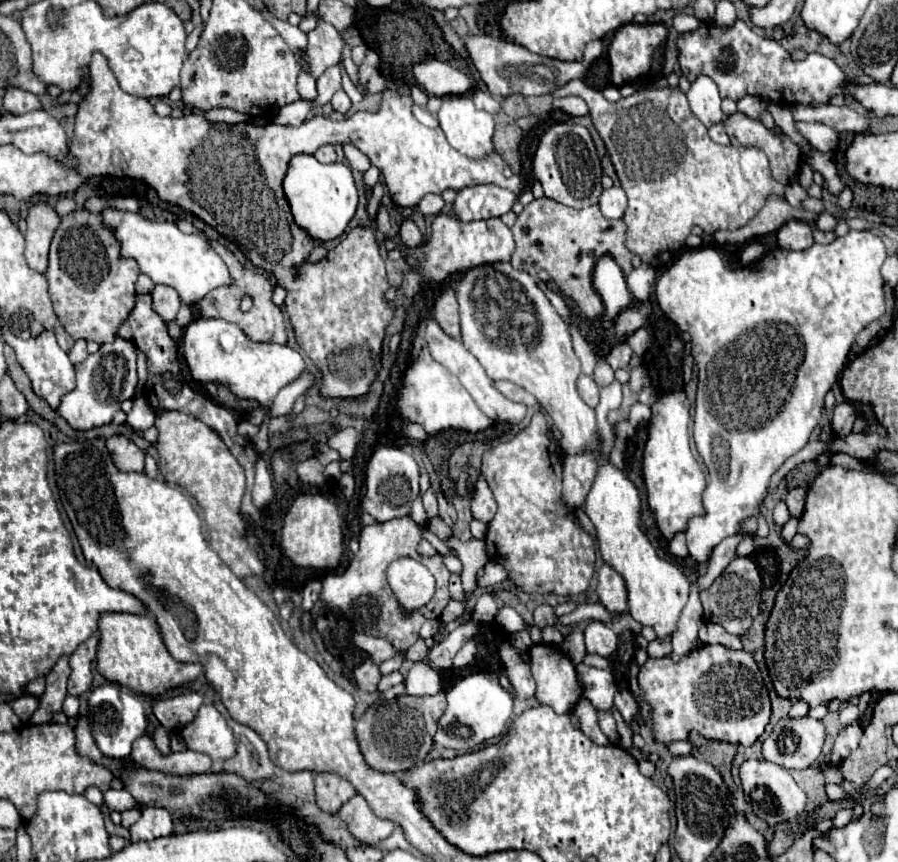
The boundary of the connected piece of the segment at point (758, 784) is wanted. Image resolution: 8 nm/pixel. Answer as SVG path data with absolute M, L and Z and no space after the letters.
M747 759L739 767L739 779L745 791L747 803L753 807L755 815L769 825L795 819L805 809L805 793L799 789L799 785L793 781L793 777L785 767L767 763L765 759Z

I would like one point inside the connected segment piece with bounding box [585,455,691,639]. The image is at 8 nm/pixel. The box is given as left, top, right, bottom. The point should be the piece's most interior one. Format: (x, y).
(658, 591)

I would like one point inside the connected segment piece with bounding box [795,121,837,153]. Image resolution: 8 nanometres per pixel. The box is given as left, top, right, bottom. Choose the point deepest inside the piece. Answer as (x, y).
(819, 135)

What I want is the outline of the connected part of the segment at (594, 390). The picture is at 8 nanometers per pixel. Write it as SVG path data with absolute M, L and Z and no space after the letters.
M579 375L579 379L577 379L577 391L579 391L581 399L589 407L597 407L597 403L599 403L599 387L595 385L595 381L591 377Z

